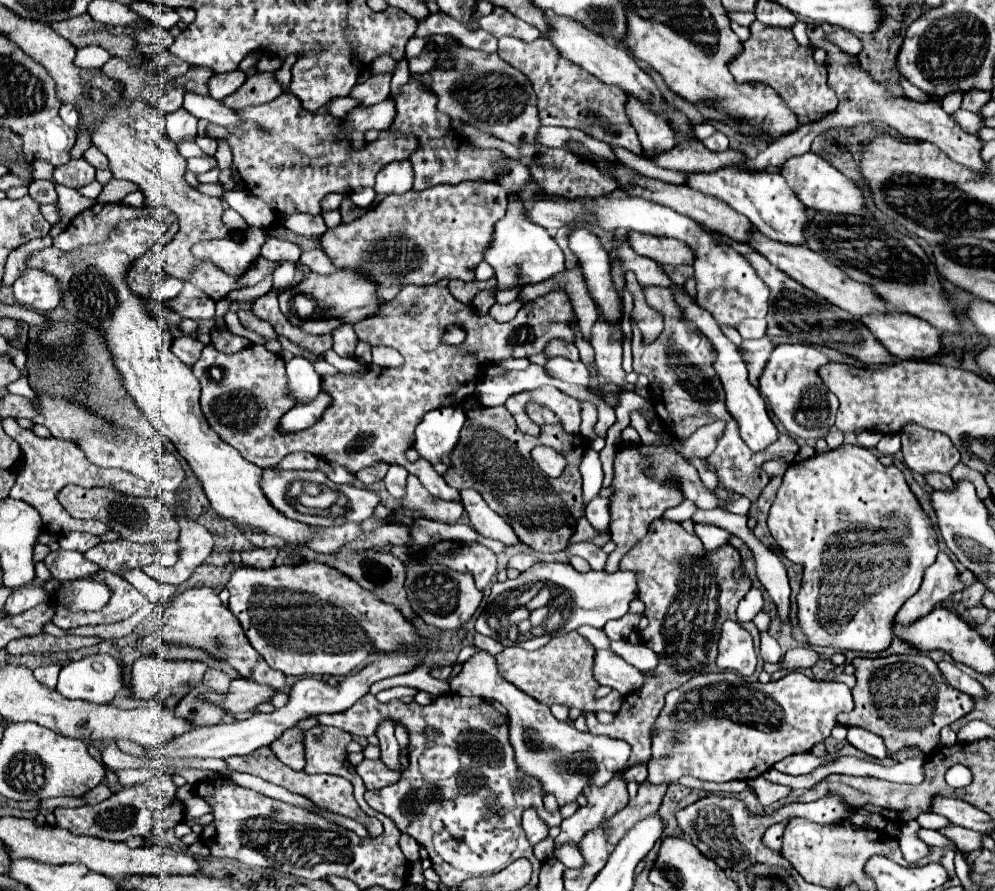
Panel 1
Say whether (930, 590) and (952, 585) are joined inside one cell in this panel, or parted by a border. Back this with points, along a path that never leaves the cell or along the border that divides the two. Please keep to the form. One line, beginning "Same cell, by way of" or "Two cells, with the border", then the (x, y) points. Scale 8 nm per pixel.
Same cell, by way of (935, 574)

